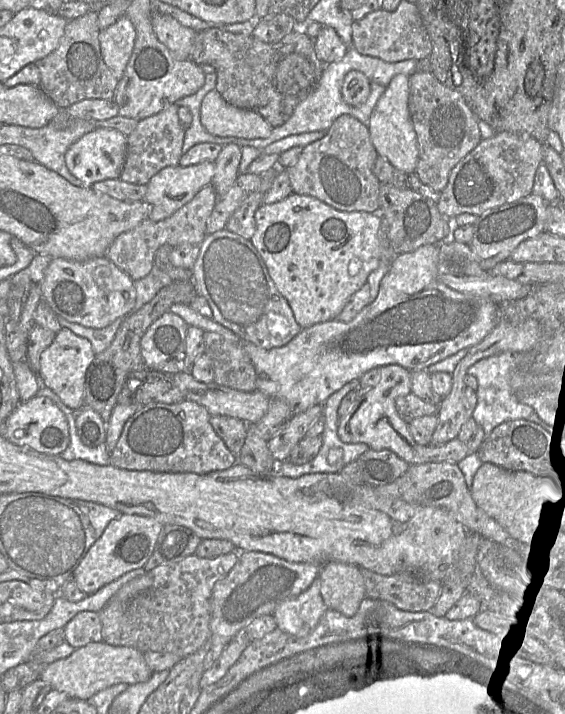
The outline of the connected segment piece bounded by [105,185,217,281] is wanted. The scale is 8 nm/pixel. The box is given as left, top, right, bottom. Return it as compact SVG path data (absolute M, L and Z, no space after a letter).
M209 185L202 188L195 197L170 217L154 222L143 220L137 227L118 235L110 245L105 257L125 272L133 281L144 278L154 266L156 251L163 245L173 248L181 244L200 245L206 237L206 224L214 206L217 195Z

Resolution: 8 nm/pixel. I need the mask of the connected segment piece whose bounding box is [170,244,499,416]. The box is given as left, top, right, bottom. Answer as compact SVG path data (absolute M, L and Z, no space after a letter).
M428 244L418 249L395 255L387 273L381 279L377 297L365 306L351 321L336 319L302 329L282 347L263 349L240 338L211 318L202 316L189 305L174 304L170 312L181 317L189 326L204 332L216 332L231 343L240 344L255 367L256 390L269 398L285 401L292 416L314 405L323 405L325 400L345 384L359 378L373 368L400 365L408 371L425 370L430 365L451 356L462 349L480 342L499 322L499 305L487 298L462 293L444 285L437 275L439 244Z

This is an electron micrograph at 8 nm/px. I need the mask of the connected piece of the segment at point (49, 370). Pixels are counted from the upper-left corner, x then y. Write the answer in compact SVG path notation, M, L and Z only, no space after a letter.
M62 327L55 333L51 345L41 353L39 378L67 407L77 411L82 408L86 371L94 357L95 353L89 340Z

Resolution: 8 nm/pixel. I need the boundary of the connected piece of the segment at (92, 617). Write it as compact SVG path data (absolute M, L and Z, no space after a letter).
M79 612L63 630L65 641L75 649L103 640L102 622L97 612Z

